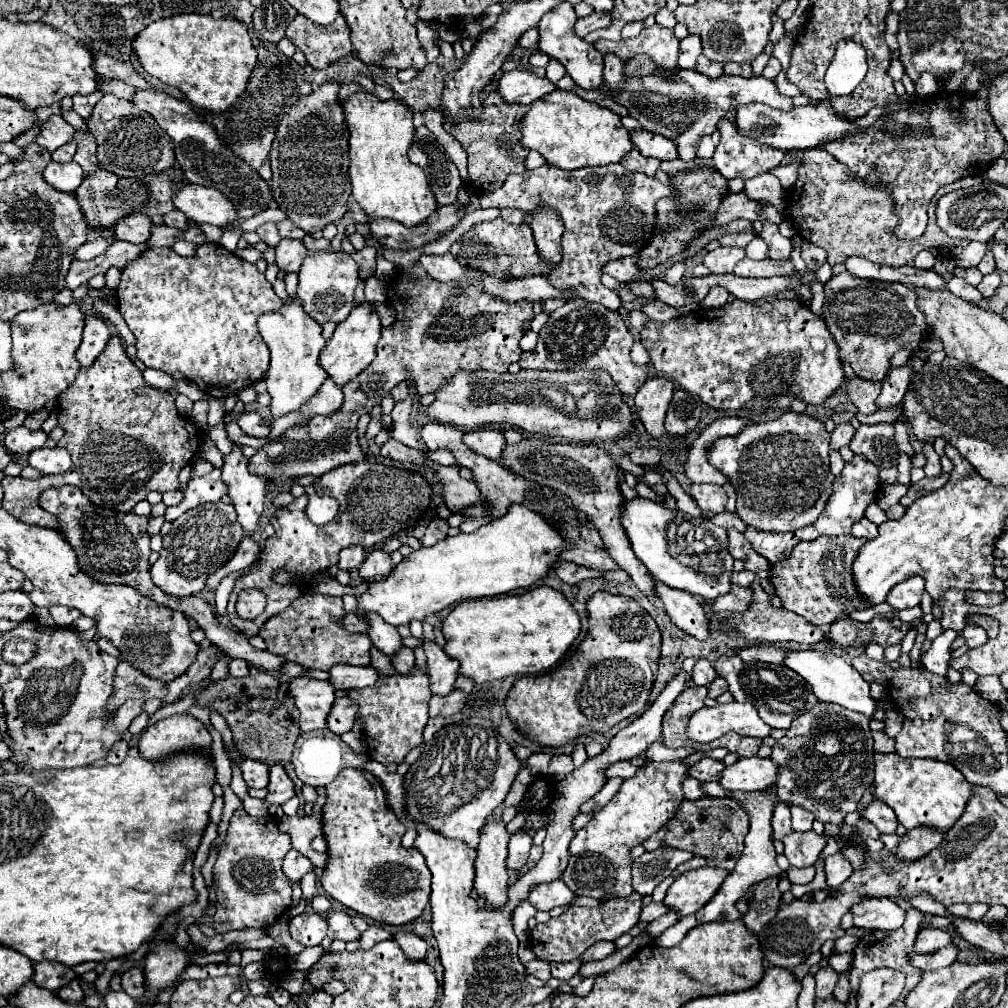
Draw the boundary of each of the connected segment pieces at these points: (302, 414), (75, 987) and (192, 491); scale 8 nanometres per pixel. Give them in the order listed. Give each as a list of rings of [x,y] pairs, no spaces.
[[[328,376],[326,382],[320,386],[320,390],[304,406],[300,406],[296,412],[288,412],[288,414],[274,420],[268,440],[270,442],[275,441],[280,436],[280,432],[284,432],[286,428],[304,424],[308,418],[312,418],[316,414],[336,412],[340,408],[340,404],[342,404],[342,398],[344,398],[342,388],[338,384],[334,384],[334,380]]]
[[[76,976],[68,986],[64,986],[64,988],[58,992],[58,996],[62,996],[64,1000],[70,1000],[70,1002],[80,1002],[82,996],[84,996],[84,992],[82,992],[82,988],[80,988],[80,978]]]
[[[214,468],[210,474],[188,482],[188,490],[184,492],[182,502],[166,510],[166,520],[176,520],[186,510],[206,502],[220,502],[220,498],[226,494],[228,494],[228,486],[220,480],[220,468]]]

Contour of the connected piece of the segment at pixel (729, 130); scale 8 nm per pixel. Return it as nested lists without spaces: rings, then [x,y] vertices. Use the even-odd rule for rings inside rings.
[[[728,120],[718,122],[720,144],[714,150],[712,164],[724,178],[742,176],[750,180],[758,174],[770,172],[784,158],[782,150],[770,148],[750,136],[742,136],[736,132]]]

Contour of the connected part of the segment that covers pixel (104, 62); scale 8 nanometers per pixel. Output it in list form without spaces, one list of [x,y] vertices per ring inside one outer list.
[[[92,51],[94,55],[94,70],[99,75],[122,80],[122,82],[130,84],[132,88],[142,88],[142,90],[144,88],[152,88],[144,78],[140,78],[140,74],[132,68],[132,64],[124,64],[124,62],[118,62],[118,60],[106,56],[106,54]]]

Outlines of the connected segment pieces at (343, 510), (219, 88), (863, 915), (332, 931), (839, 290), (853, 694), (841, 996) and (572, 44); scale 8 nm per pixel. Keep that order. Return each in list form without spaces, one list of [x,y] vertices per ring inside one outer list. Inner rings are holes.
[[[368,460],[358,464],[342,464],[340,468],[326,472],[314,482],[314,488],[318,496],[332,496],[334,500],[338,500],[340,508],[336,518],[324,526],[314,526],[304,512],[308,496],[300,496],[290,506],[276,510],[270,520],[276,526],[274,536],[264,542],[258,562],[236,580],[236,586],[228,600],[228,618],[232,626],[236,626],[248,638],[258,636],[266,620],[288,608],[310,586],[312,576],[336,566],[338,552],[342,548],[354,544],[360,544],[362,548],[372,548],[390,536],[412,530],[414,526],[418,526],[418,522],[426,518],[426,510],[432,504],[432,484],[422,474]],[[278,570],[286,570],[290,574],[290,584],[280,586],[274,582]],[[242,588],[260,588],[268,598],[266,610],[256,620],[242,620],[234,612],[236,594]]]
[[[204,14],[162,18],[136,36],[134,50],[150,76],[176,86],[194,106],[212,114],[226,112],[244,94],[256,66],[256,48],[246,26],[236,18],[212,18]]]
[[[862,896],[850,912],[854,916],[854,926],[864,930],[896,930],[904,922],[904,910],[890,898]]]
[[[330,910],[328,914],[328,938],[330,940],[358,940],[360,932],[352,926],[346,910]]]
[[[850,272],[832,276],[826,282],[822,316],[840,346],[842,362],[848,362],[860,378],[872,382],[884,380],[890,370],[890,358],[898,350],[916,350],[930,334],[924,312],[918,308],[918,296],[912,288],[900,282],[858,278]]]
[[[792,650],[788,652],[784,664],[794,670],[796,674],[800,674],[810,686],[814,696],[820,702],[834,702],[840,704],[848,710],[860,712],[868,718],[874,716],[876,712],[876,700],[870,696],[870,686],[868,682],[850,666],[844,662],[844,658],[836,656],[834,652],[820,652],[820,650]]]
[[[848,971],[843,972],[839,976],[839,980],[834,990],[834,997],[842,1002],[846,1003],[849,999],[851,992],[851,986],[849,982],[849,974]]]
[[[570,2],[558,4],[552,12],[548,12],[540,24],[538,24],[538,50],[548,54],[550,58],[556,58],[564,64],[566,72],[572,76],[572,80],[584,88],[584,90],[592,90],[598,88],[598,84],[602,82],[602,54],[594,48],[594,44],[586,42],[584,38],[576,36],[574,32],[574,24],[576,24],[576,14]]]

